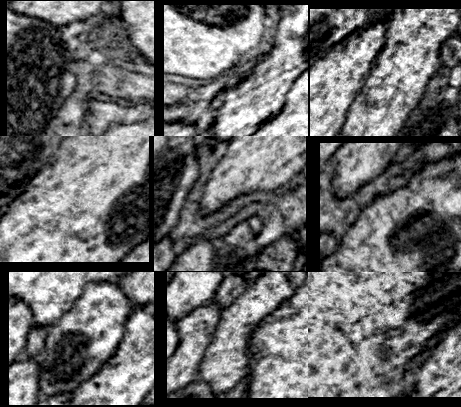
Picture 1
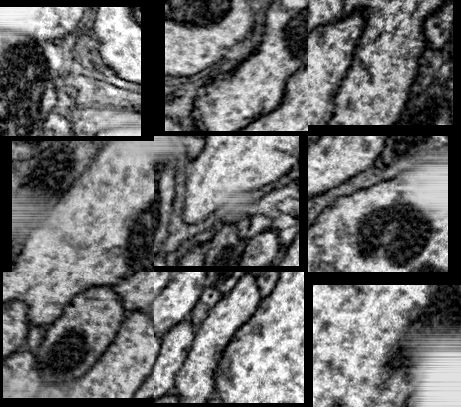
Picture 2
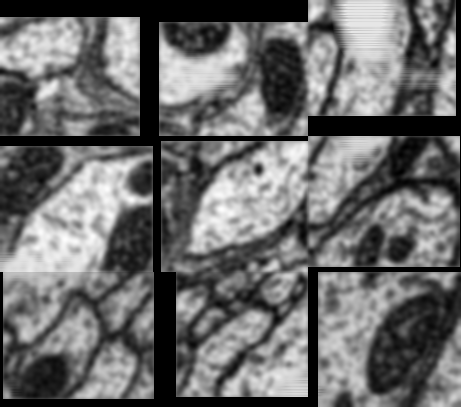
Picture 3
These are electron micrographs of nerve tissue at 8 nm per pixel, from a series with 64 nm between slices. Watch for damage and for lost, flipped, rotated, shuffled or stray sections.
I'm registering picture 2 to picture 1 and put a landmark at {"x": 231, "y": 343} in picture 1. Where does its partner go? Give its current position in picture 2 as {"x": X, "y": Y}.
{"x": 210, "y": 353}

